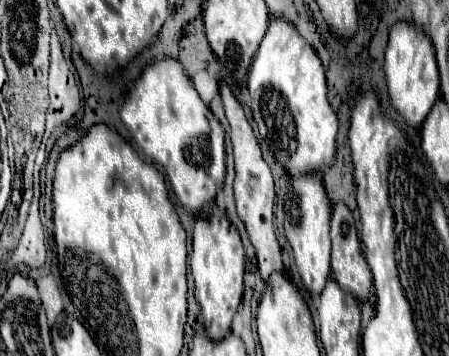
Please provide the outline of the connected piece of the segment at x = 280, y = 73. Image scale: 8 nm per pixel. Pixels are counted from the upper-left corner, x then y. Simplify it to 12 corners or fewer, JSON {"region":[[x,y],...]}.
{"region":[[271,20],[247,88],[289,176],[333,164],[323,64]]}

